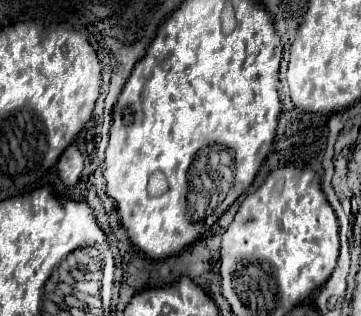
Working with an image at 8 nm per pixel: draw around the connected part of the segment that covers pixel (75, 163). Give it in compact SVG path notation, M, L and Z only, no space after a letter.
M69 145L63 151L63 155L57 161L57 171L59 171L59 177L65 185L77 183L81 171L83 171L83 155L79 153L79 149L75 145Z

